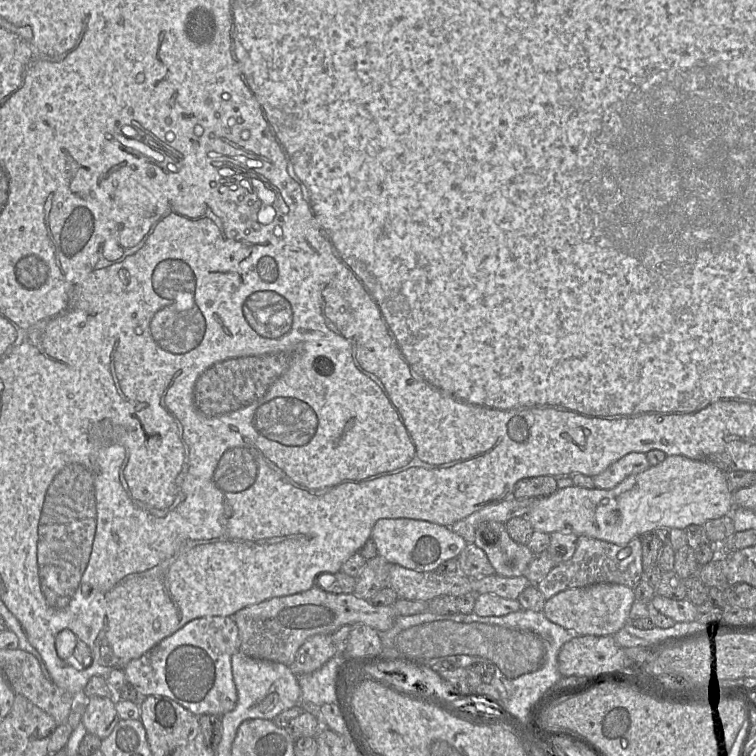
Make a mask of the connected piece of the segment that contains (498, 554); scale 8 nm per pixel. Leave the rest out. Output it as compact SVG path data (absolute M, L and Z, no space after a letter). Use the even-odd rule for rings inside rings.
M497 521L483 522L477 527L474 544L485 552L495 574L504 577L522 576L534 557L527 545L517 543L510 537L505 523ZM484 530L491 530L495 541L487 543L481 536Z

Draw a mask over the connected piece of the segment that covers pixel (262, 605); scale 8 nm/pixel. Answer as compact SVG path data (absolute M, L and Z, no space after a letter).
M314 585L311 589L282 597L275 597L247 606L231 616L237 624L240 651L246 656L290 667L300 646L317 634L331 635L350 623L362 623L377 631L389 630L396 619L392 606L376 606L355 594L337 594Z

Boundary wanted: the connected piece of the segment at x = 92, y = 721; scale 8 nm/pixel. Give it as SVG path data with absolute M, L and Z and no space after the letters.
M90 697L81 721L88 733L94 734L102 740L105 739L120 721L115 707L115 699Z

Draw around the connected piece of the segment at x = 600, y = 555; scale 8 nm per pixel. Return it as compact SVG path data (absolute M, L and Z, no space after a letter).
M578 536L577 547L573 556L558 565L535 585L546 600L557 593L586 587L598 583L622 584L634 589L642 578L642 546L640 537L633 538L627 544L614 544L589 536Z

